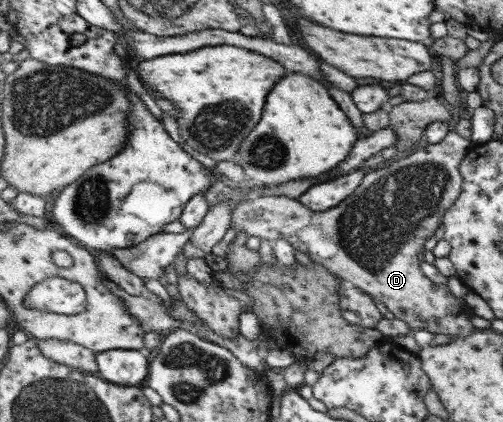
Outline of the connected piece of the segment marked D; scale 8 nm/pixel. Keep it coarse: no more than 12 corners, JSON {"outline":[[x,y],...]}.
{"outline":[[473,143],[370,172],[313,211],[248,198],[232,228],[290,240],[412,333],[477,329],[418,254],[455,206]]}

